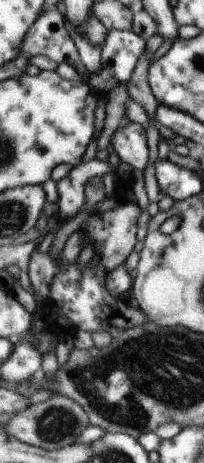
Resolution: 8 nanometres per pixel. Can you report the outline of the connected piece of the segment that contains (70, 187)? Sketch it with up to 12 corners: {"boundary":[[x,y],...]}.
{"boundary":[[114,158],[74,166],[57,182],[59,216],[70,219],[85,205],[87,183],[115,172]]}

